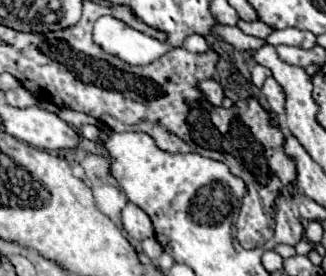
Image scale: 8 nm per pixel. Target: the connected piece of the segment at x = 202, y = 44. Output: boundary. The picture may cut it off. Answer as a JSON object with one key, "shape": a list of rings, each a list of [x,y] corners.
{"shape":[[[188,36],[188,38],[184,40],[184,48],[186,48],[188,52],[206,52],[210,46],[208,46],[208,42],[204,40],[204,36]]]}

